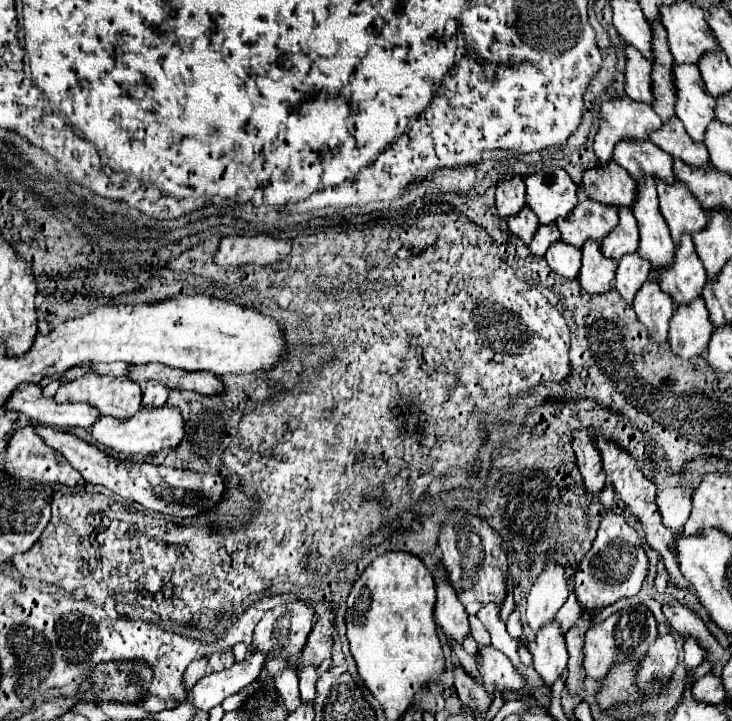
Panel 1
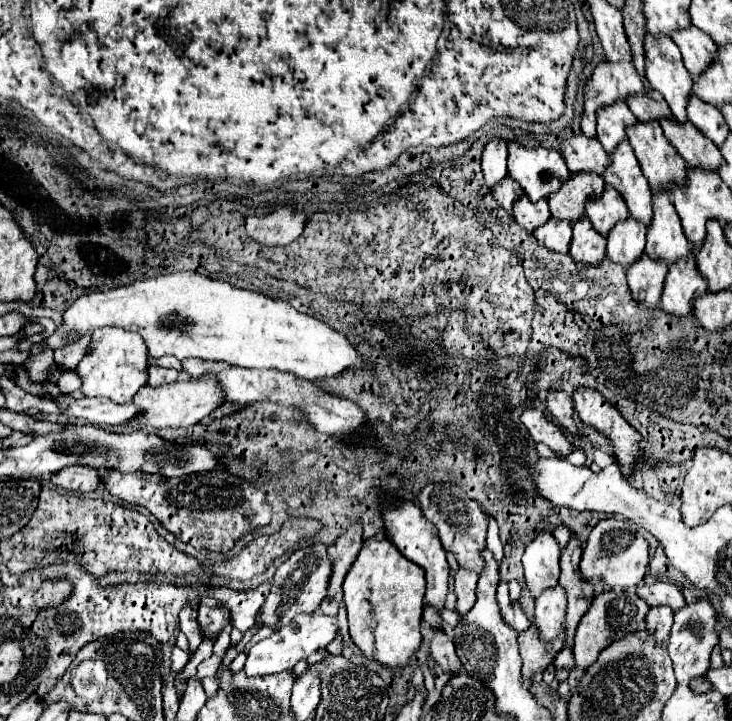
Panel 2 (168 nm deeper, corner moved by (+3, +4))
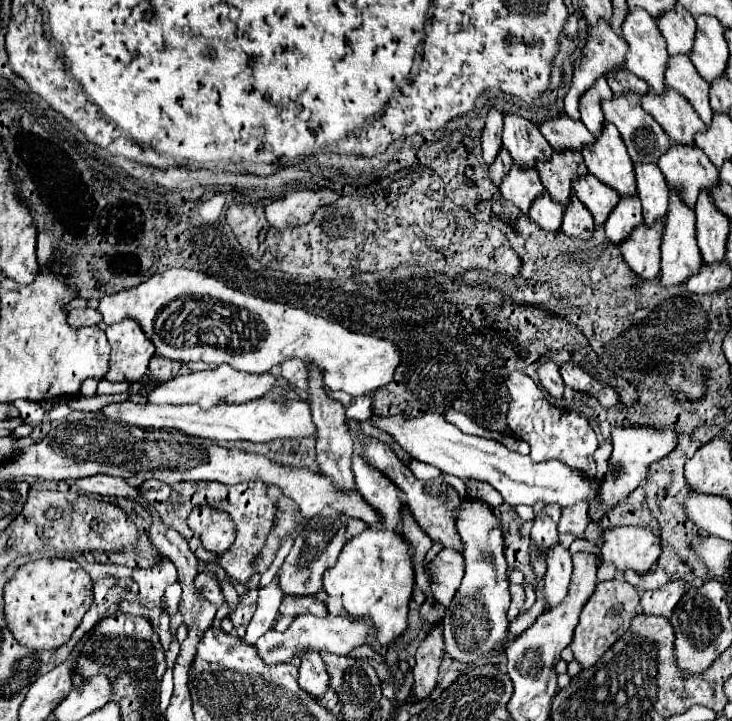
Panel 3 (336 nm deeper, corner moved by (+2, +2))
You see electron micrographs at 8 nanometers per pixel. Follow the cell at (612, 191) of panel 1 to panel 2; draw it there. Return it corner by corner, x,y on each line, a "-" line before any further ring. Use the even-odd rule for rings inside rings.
583,133
563,139
559,151
571,173
595,171
601,175
603,169
609,165
609,155
603,149
603,145
597,139
585,137

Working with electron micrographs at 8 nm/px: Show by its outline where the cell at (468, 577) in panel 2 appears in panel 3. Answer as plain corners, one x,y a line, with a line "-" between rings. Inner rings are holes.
442,549
438,557
428,565
434,581
432,581
432,595
436,601
440,601
444,607
450,607
458,587
460,579
464,575
464,557
458,551

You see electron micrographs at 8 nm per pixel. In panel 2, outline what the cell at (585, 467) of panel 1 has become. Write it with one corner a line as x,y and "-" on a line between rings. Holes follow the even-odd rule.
549,389
547,395
547,411
553,415
553,419
565,427
571,433
579,433
575,421
573,421
573,405
571,405
571,395
567,395
565,391
557,391
557,389

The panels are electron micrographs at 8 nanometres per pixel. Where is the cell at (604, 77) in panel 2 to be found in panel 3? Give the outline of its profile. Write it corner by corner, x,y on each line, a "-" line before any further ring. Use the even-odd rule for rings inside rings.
600,21
596,27
590,27
582,57
576,61
572,87
568,89
568,95
564,99
564,111
568,117
580,121
580,109
578,109
580,107
580,95
584,95
584,91
588,91
588,87
592,87
592,83
596,83
596,79
606,77
608,73
612,73
616,69
622,69
626,55
628,55
628,45
624,43
624,39
616,37
616,33
612,31
612,27
606,21

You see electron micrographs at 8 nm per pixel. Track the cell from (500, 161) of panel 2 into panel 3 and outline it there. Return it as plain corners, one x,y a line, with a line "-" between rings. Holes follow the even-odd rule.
492,109
486,117
486,127
482,133
482,155
486,165
492,165
502,149
502,129
504,129
502,113

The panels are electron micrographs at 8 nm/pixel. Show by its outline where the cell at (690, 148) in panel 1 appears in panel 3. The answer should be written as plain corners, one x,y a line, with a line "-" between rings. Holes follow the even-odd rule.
620,69
620,71
614,71
612,75
608,75
606,77
606,81
608,81
608,85
610,85
610,89
614,91
614,95
626,95
626,93
636,93
636,95
646,95
648,93
648,85
640,79
640,77
636,77
636,75
632,75
630,71
626,71
626,69

